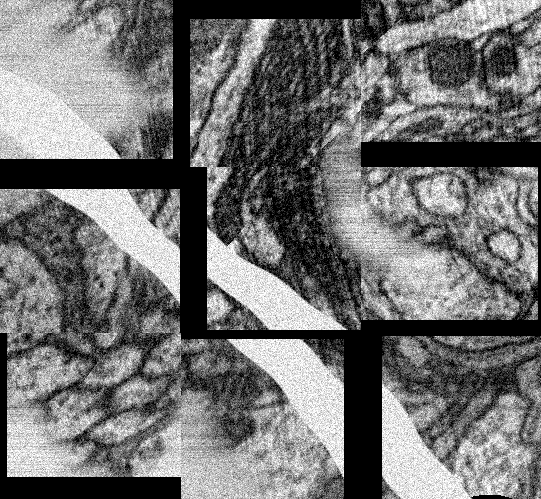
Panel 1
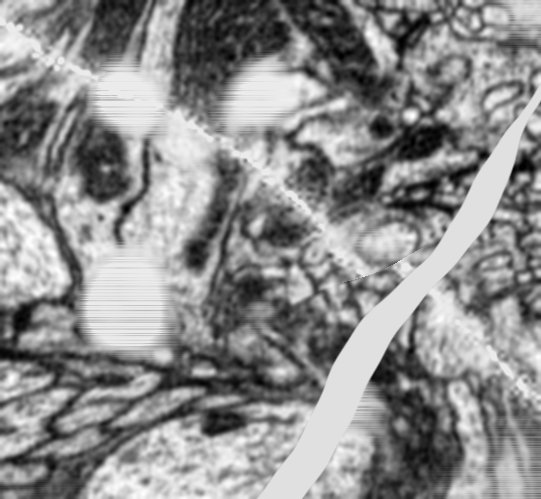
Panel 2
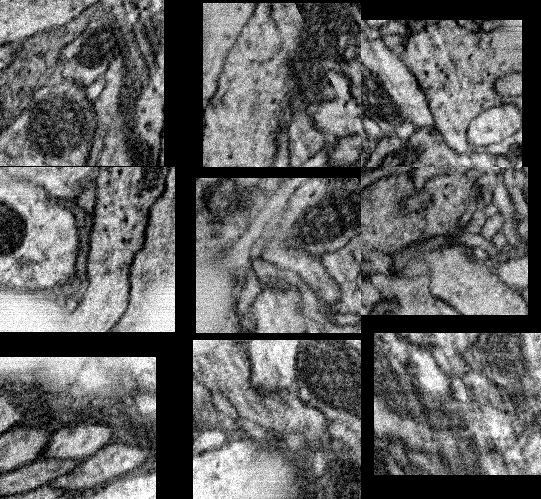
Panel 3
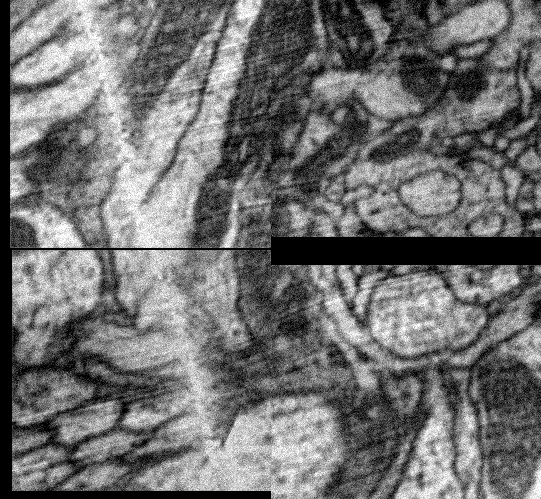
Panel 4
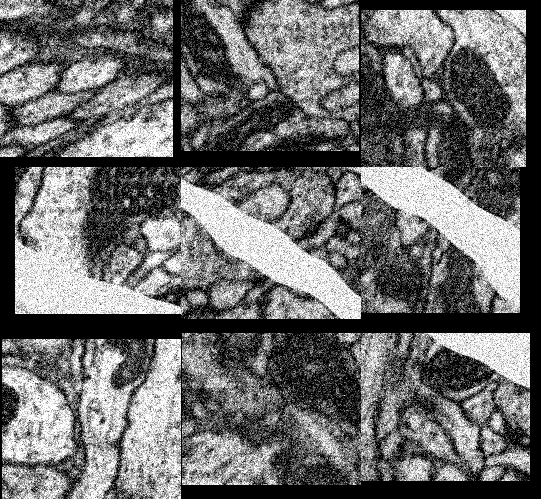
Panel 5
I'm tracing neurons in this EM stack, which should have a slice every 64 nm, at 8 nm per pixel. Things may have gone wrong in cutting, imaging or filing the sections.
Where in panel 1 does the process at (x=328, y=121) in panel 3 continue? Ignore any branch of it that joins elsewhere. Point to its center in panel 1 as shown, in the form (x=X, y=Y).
(x=513, y=0)

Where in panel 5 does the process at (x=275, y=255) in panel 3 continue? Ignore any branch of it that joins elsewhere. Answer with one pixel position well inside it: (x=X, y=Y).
(x=453, y=418)

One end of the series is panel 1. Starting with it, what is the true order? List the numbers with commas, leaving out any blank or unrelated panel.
1, 4, 2, 5, 3

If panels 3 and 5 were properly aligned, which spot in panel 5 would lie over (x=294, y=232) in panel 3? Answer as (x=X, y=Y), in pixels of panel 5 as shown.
(x=426, y=376)

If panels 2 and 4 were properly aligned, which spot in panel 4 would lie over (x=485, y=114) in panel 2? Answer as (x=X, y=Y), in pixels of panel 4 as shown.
(x=520, y=60)

